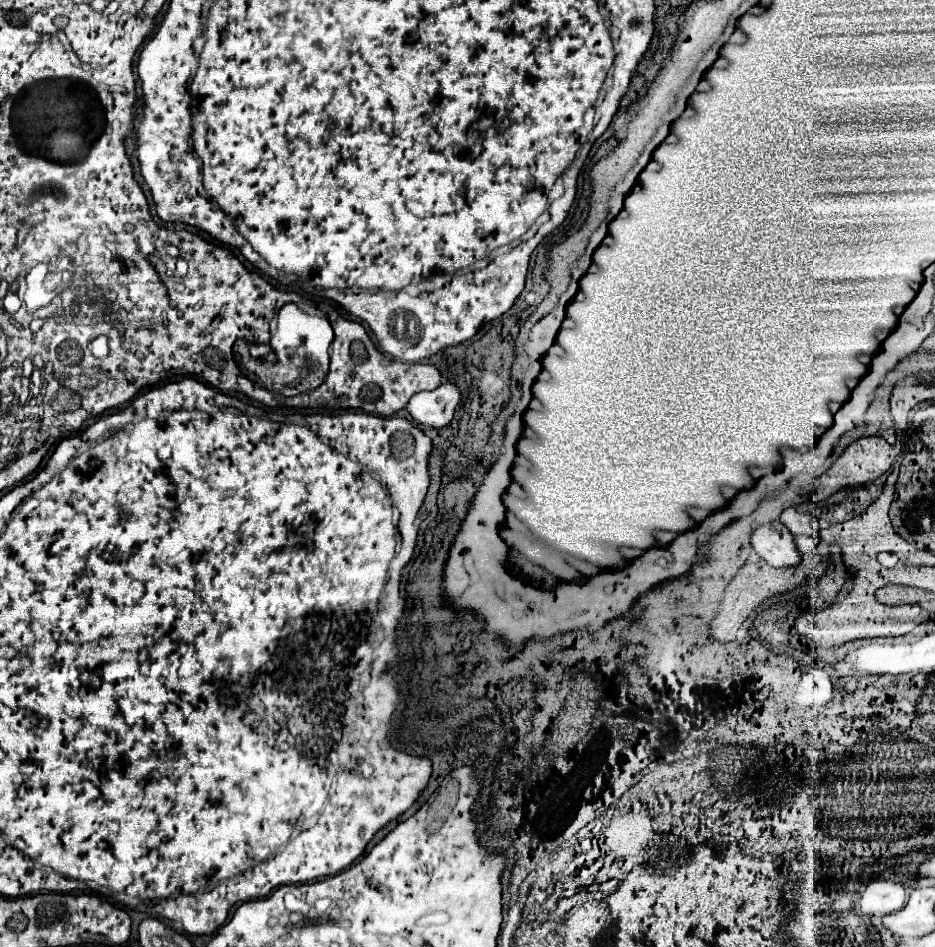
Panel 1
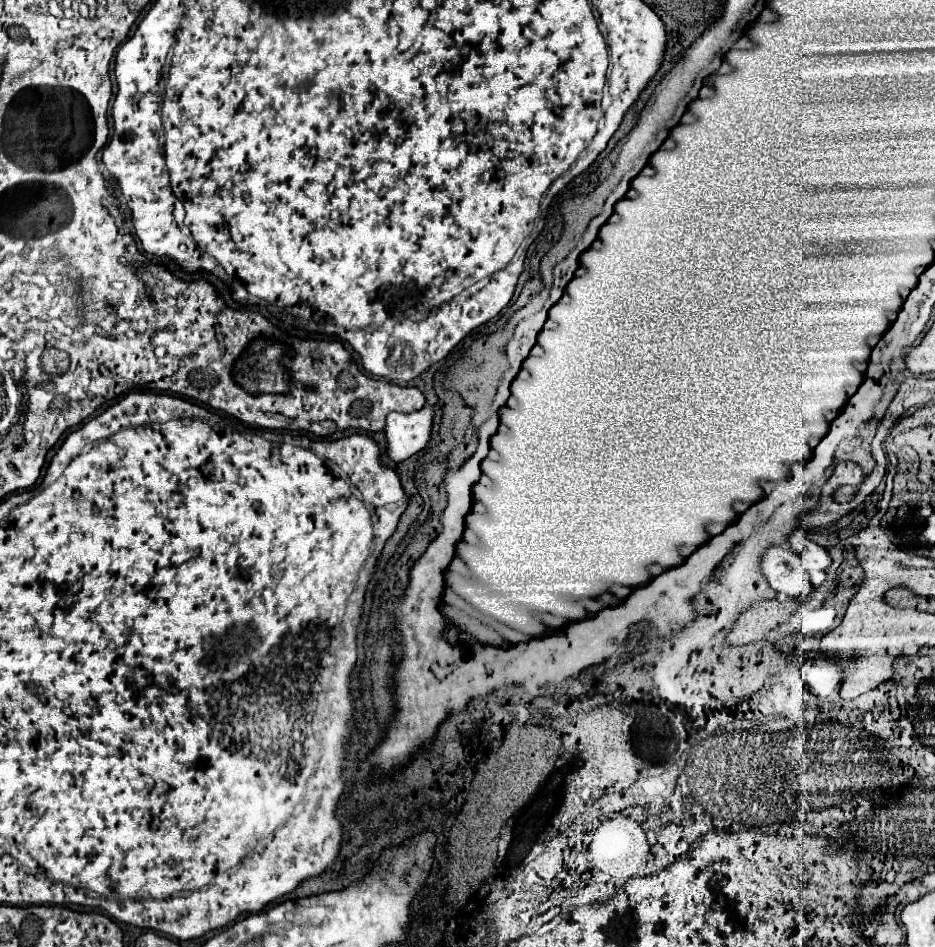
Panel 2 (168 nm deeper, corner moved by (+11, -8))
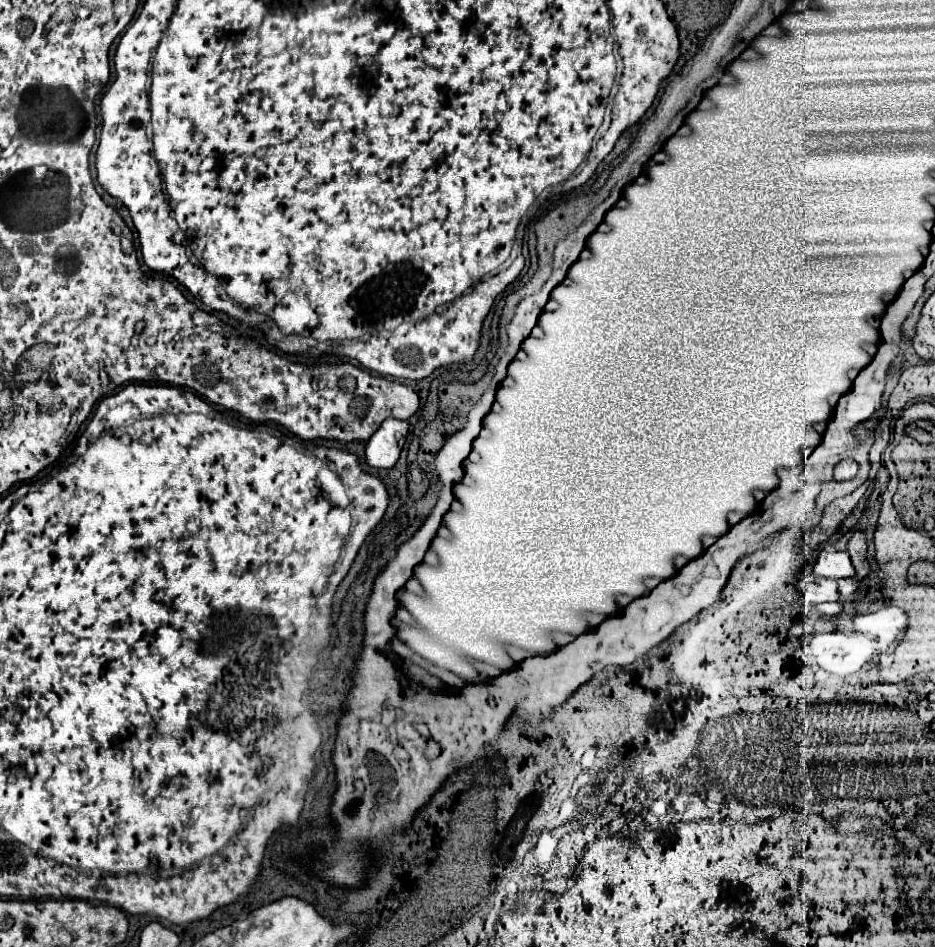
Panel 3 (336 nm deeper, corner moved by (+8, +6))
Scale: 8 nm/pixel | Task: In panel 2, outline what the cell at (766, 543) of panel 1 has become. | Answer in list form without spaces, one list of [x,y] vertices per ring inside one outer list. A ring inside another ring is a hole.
[[[782,546],[766,548],[760,560],[760,570],[778,594],[792,598],[804,598],[810,594],[808,574],[794,550],[786,550]]]

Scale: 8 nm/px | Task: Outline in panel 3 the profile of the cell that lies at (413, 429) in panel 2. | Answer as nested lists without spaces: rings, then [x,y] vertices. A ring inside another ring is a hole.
[[[385,420],[365,446],[365,462],[371,468],[383,468],[383,470],[393,468],[405,444],[407,430],[409,430],[407,422]]]

